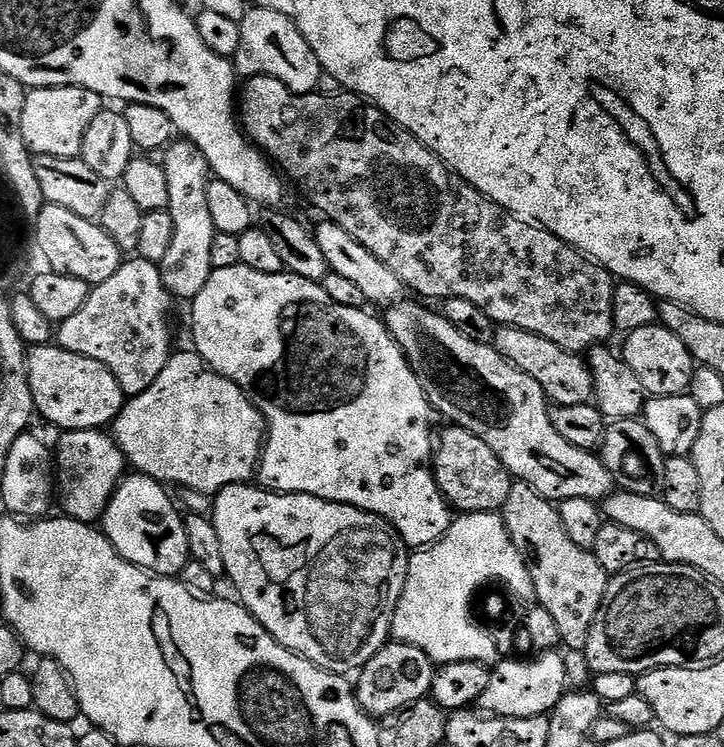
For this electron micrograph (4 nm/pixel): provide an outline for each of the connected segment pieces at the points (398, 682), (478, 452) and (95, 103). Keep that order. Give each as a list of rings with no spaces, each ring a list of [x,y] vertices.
[[[389,642],[359,669],[354,680],[354,691],[360,709],[373,718],[383,718],[401,712],[412,704],[425,699],[432,690],[434,665],[431,658],[422,650],[409,644]]]
[[[453,427],[445,444],[437,443],[434,448],[434,471],[438,486],[446,497],[449,505],[457,513],[495,512],[503,509],[506,498],[510,498],[510,490],[514,478],[502,466],[498,454],[482,442],[470,430]]]
[[[34,88],[24,97],[20,133],[33,157],[77,159],[86,126],[102,110],[102,98],[85,88]]]

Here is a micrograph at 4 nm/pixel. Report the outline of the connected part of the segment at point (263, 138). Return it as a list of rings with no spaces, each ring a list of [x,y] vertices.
[[[249,76],[243,81],[238,92],[238,120],[249,141],[255,144],[289,181],[292,179],[304,191],[305,198],[324,215],[321,217],[325,221],[342,226],[346,234],[358,238],[358,242],[362,242],[362,246],[366,246],[366,250],[370,250],[370,254],[374,254],[378,262],[394,270],[394,274],[407,291],[409,288],[410,291],[417,292],[417,294],[412,293],[417,297],[425,296],[425,298],[420,298],[425,301],[437,300],[437,302],[449,300],[451,296],[466,298],[466,302],[474,302],[474,306],[478,306],[478,310],[482,310],[482,314],[489,316],[498,326],[530,330],[542,338],[550,338],[554,346],[562,346],[562,350],[577,354],[587,353],[589,348],[607,345],[608,339],[614,336],[612,295],[616,284],[614,277],[602,265],[595,264],[593,260],[589,260],[587,256],[574,250],[569,244],[562,242],[544,228],[522,222],[493,200],[487,200],[482,193],[474,190],[474,186],[466,183],[458,173],[451,172],[425,144],[418,142],[418,138],[414,138],[414,134],[410,134],[405,128],[398,126],[398,122],[391,120],[378,105],[369,104],[356,93],[347,90],[341,91],[339,96],[323,96],[317,91],[292,92],[282,82],[278,82],[278,78]]]

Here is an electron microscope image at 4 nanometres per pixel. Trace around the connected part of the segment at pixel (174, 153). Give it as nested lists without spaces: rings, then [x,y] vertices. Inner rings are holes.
[[[183,138],[169,144],[163,156],[162,163],[166,170],[166,182],[170,182],[170,202],[167,209],[174,218],[174,242],[171,243],[166,258],[162,258],[158,267],[168,293],[177,301],[191,302],[198,294],[202,294],[202,286],[206,286],[213,271],[210,266],[210,245],[214,243],[217,231],[214,226],[214,218],[210,218],[210,202],[206,198],[210,169],[204,155],[189,140]]]

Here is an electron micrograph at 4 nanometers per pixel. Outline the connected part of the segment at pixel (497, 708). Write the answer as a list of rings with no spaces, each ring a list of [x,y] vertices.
[[[553,650],[540,652],[537,660],[501,659],[490,671],[490,686],[486,686],[486,690],[480,696],[479,707],[493,716],[510,718],[548,716],[569,687],[568,664],[559,656],[560,654],[559,651]]]

